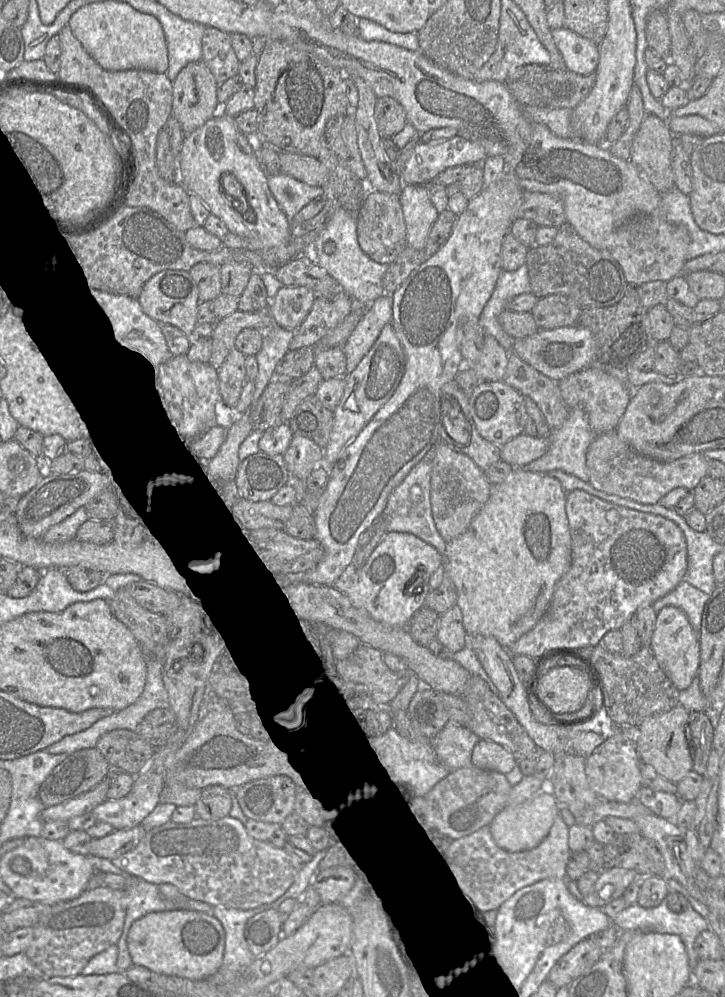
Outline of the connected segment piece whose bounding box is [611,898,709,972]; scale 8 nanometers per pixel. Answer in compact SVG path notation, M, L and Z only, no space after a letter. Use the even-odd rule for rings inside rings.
M665 898L654 908L643 908L637 903L629 905L611 920L612 925L619 931L650 931L677 935L685 946L691 972L694 964L699 961L694 942L701 932L709 929L707 920L691 905L682 913L674 913L668 908Z

